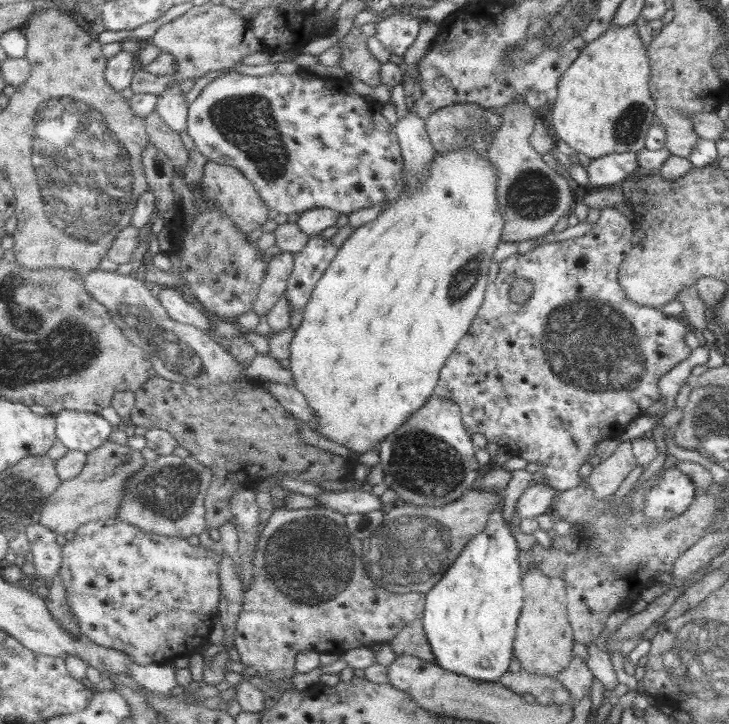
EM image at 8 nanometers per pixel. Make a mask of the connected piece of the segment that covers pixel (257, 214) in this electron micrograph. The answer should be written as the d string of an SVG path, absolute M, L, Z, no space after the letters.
M209 161L201 183L204 185L204 198L215 202L224 212L227 212L245 234L260 229L267 222L269 207L260 197L257 187L238 168Z

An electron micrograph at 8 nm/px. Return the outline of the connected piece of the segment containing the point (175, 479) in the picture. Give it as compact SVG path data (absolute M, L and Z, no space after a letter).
M160 455L129 479L117 517L155 534L196 541L209 527L204 500L213 477L214 472L193 456Z

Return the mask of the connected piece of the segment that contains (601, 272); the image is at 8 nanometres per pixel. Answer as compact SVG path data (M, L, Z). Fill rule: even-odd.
M607 207L599 211L599 216L590 230L578 237L571 237L568 240L552 243L541 243L532 250L523 254L513 254L498 262L498 272L493 282L488 284L485 290L484 305L477 310L475 318L469 325L469 335L463 335L453 355L445 363L440 374L440 381L436 386L435 394L443 398L452 399L457 406L460 406L460 414L464 418L464 424L469 428L470 434L481 434L486 442L494 442L498 447L506 446L507 452L512 456L519 456L526 462L535 462L539 472L543 473L546 484L555 491L562 491L582 484L577 470L586 456L593 456L595 445L600 440L615 439L625 431L625 426L635 418L646 413L647 407L656 403L660 396L657 383L659 377L668 370L675 367L681 360L689 357L689 348L685 345L684 336L688 331L677 318L667 317L659 314L656 308L640 306L627 300L621 286L617 283L619 265L624 256L632 247L631 237L634 236L632 223L627 221L621 213L613 207ZM523 278L533 284L531 298L525 304L515 304L509 300L507 293L515 279Z

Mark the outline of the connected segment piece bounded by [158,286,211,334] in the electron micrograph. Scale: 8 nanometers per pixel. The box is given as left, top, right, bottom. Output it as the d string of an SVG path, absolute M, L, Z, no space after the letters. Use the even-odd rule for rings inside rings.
M160 286L160 288L161 290L159 290L158 295L159 300L163 303L163 307L173 320L182 324L195 326L207 334L211 333L211 324L209 324L211 317L207 318L199 308L195 308L193 304L189 304L189 302L181 296L179 289L165 286Z

